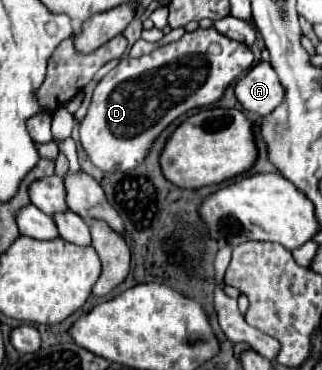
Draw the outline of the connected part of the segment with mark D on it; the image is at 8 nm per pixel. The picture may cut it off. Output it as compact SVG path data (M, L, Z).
M216 28L208 30L194 30L186 32L178 42L170 42L162 48L156 48L154 52L140 56L140 58L130 58L124 56L120 64L110 70L96 86L92 94L92 102L88 106L86 116L78 122L78 132L80 132L80 146L84 148L86 156L90 162L100 168L102 172L126 172L136 166L140 166L150 150L156 138L182 114L194 108L206 108L214 106L226 92L226 88L244 72L250 70L254 62L254 56L250 48L242 42L230 40L228 36L220 34Z

